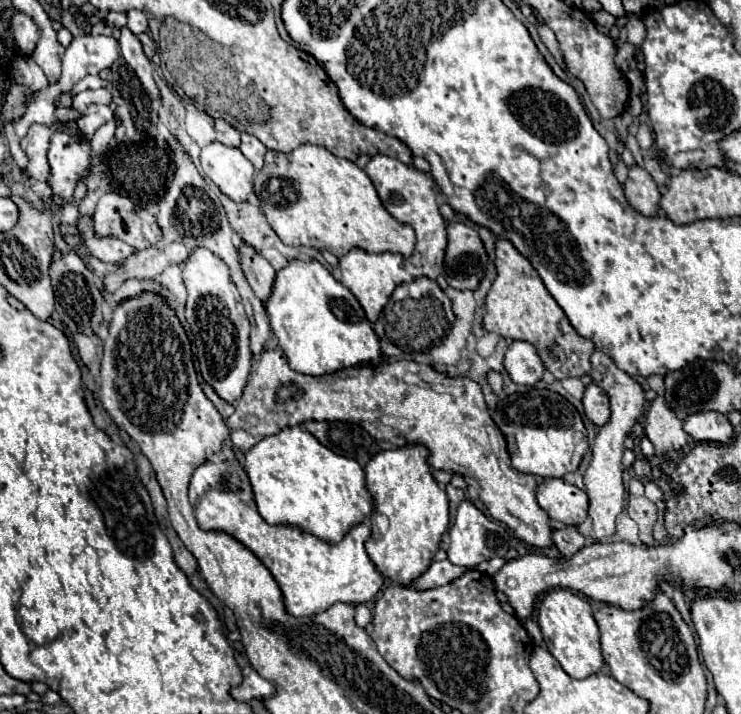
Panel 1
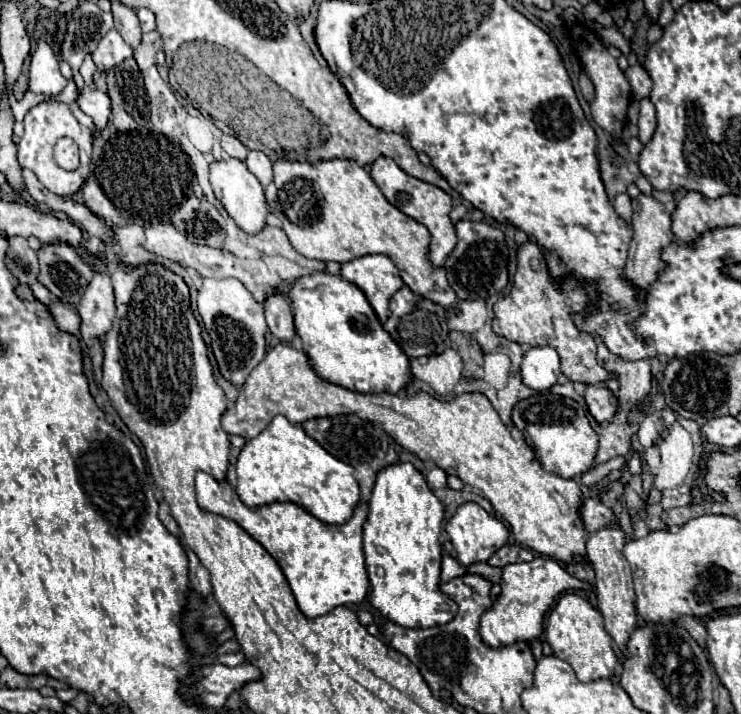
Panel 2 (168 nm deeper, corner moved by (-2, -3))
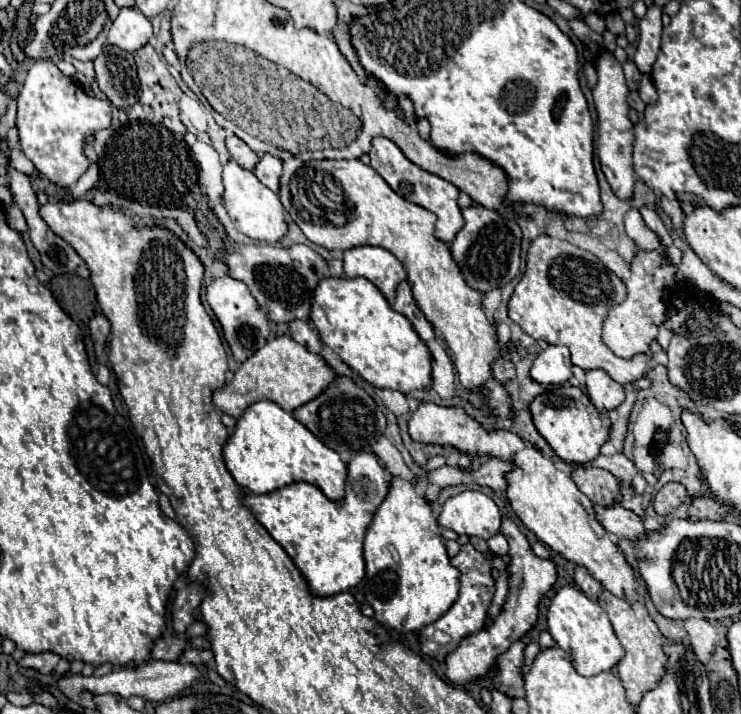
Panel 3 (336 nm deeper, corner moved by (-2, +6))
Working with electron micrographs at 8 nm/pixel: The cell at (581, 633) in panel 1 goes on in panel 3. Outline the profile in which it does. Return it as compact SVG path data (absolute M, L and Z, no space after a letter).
M563 587L557 591L557 595L551 599L549 611L547 611L547 629L557 641L557 645L571 655L571 663L577 669L579 675L591 677L603 671L609 671L621 661L621 655L625 655L625 649L621 647L617 635L613 633L613 627L609 623L607 613L591 601L583 591L577 587Z

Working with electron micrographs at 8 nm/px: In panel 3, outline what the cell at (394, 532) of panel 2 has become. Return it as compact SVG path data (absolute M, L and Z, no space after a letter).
M391 477L389 491L383 503L377 507L373 521L365 535L365 563L367 563L367 579L365 579L365 599L375 609L375 621L395 633L409 633L417 631L433 621L437 621L455 601L459 595L459 577L461 573L451 567L443 537L439 533L439 523L433 513L433 505L423 499L415 491L415 483Z

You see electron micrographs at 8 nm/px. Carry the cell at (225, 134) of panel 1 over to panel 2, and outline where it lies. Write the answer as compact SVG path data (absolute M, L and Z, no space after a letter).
M223 136L221 148L223 148L231 158L237 158L237 160L241 160L241 162L245 162L245 156L249 154L249 150L247 150L235 136Z

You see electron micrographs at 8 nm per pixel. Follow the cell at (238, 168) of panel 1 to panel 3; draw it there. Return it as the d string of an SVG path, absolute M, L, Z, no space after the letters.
M231 159L229 163L223 165L223 187L225 187L223 205L231 221L243 235L257 239L257 241L267 241L267 243L275 243L277 239L285 235L287 221L283 217L283 205L279 197L255 177L253 171L243 169L239 163Z

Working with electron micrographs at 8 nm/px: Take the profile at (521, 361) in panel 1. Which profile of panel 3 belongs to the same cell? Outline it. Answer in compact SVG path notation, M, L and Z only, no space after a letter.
M549 345L535 357L529 375L543 385L561 385L571 379L571 367L573 363L569 359L569 349L561 345Z

